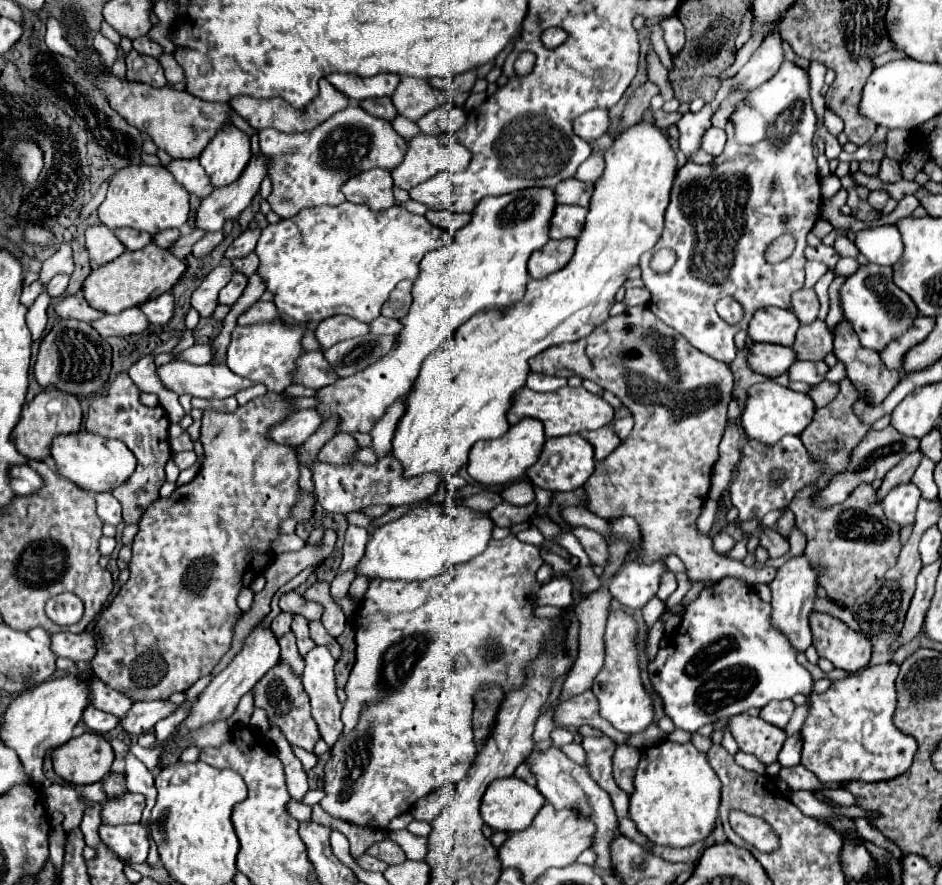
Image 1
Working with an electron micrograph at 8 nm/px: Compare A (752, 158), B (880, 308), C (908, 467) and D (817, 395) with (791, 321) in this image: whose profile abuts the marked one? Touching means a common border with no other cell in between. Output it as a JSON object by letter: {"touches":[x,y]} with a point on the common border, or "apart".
{"A":{"touches":[765,307]},"B":"apart","C":"apart","D":"apart"}

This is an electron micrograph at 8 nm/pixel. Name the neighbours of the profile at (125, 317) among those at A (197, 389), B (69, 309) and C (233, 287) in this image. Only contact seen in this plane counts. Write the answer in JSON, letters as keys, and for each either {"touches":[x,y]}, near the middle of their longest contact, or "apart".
{"A":"apart","B":{"touches":[98,318]},"C":"apart"}

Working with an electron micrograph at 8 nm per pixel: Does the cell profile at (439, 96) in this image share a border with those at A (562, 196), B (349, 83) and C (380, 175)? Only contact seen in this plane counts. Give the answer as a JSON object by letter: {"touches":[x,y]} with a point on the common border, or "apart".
{"A":"apart","B":{"touches":[396,87]},"C":"apart"}

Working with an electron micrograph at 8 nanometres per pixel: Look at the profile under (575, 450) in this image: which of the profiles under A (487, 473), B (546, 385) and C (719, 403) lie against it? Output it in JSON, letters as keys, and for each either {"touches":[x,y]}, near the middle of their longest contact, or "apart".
{"A":{"touches":[537,459]},"B":"apart","C":{"touches":[590,475]}}

